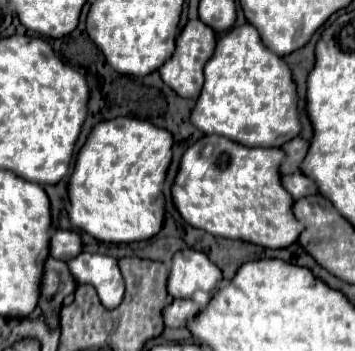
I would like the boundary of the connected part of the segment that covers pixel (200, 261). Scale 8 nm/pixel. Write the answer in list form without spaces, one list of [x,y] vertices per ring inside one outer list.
[[[194,249],[178,251],[172,259],[168,293],[176,299],[188,299],[194,291],[212,293],[222,281],[222,271],[204,253]]]

